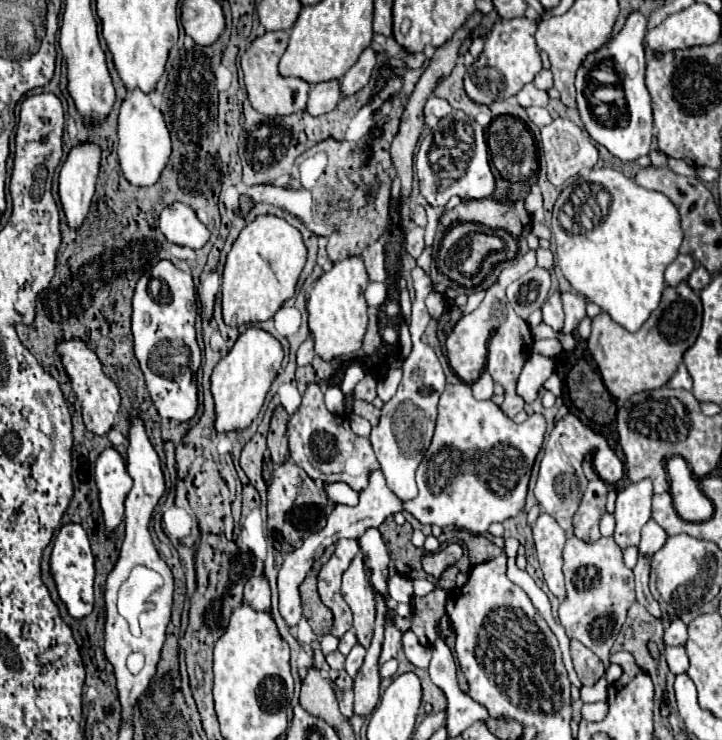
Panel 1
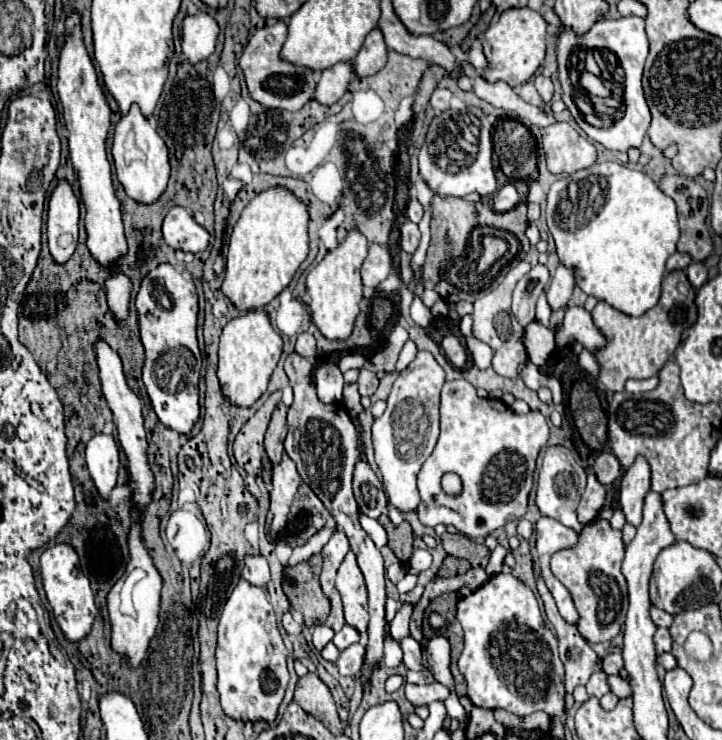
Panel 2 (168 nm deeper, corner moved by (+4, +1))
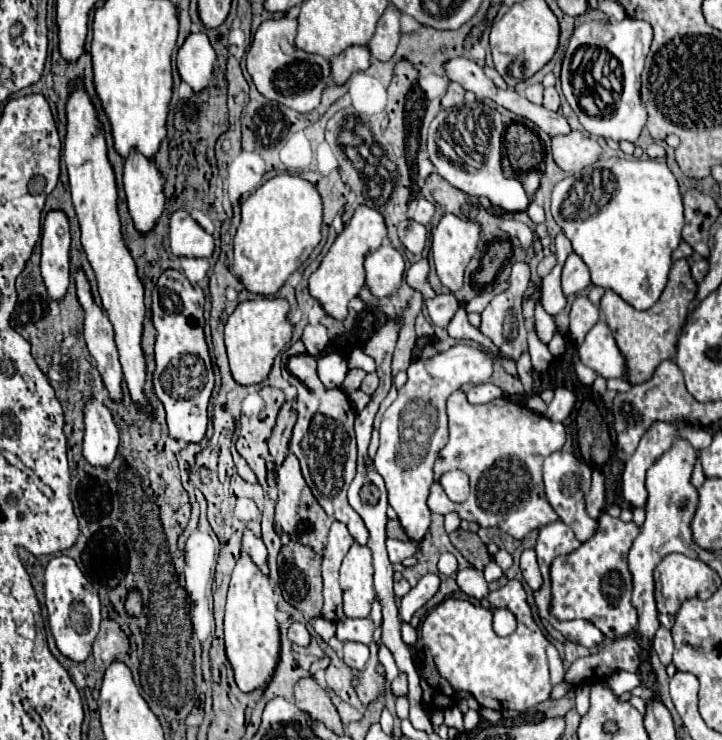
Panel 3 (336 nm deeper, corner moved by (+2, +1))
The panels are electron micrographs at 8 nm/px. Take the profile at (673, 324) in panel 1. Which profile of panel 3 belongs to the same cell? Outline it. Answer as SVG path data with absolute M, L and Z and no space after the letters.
M680 258L672 264L670 278L668 278L668 284L666 284L662 296L648 310L638 312L628 302L624 302L616 292L606 290L606 294L600 300L600 312L604 314L604 320L610 326L614 340L626 358L628 380L632 384L646 382L654 374L654 370L660 362L674 358L676 340L678 340L678 334L682 330L682 324L686 320L686 314L688 314L694 298L696 298L696 282L692 280L690 264L686 258Z

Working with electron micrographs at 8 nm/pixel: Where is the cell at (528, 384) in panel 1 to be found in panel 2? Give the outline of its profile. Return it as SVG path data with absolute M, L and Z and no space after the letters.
M530 322L524 332L524 346L528 352L528 360L536 366L544 366L554 352L554 332L550 328L540 326L538 322Z

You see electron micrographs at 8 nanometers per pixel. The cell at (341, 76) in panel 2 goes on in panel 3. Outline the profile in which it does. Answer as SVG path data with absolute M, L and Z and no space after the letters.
M352 46L340 52L340 56L334 56L332 60L332 74L336 84L344 84L350 74L366 70L370 66L370 52L368 46Z

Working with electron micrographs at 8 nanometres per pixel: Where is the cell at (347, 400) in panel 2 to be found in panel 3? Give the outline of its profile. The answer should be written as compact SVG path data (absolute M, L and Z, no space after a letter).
M352 368L352 370L348 372L348 376L346 376L346 380L342 382L342 390L344 390L346 394L358 390L358 388L360 388L360 382L362 382L364 376L366 376L364 370L360 370L360 368Z

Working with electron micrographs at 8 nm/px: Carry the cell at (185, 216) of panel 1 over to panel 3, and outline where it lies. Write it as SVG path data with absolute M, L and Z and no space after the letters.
M176 210L170 216L170 250L174 256L210 258L214 252L214 238L188 212Z

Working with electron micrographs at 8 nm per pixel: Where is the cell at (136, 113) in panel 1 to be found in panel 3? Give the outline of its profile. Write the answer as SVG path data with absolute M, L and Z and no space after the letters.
M132 152L124 162L124 190L130 216L140 234L154 230L164 212L164 178L154 160Z

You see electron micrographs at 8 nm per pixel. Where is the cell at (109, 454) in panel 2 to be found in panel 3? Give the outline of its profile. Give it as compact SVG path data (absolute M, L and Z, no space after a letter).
M92 396L84 404L84 458L94 466L108 466L118 448L118 428L112 412Z

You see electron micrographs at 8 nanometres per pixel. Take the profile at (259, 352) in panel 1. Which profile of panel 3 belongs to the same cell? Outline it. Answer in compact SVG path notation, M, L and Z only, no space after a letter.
M260 296L254 300L240 302L226 322L226 350L230 358L230 370L238 384L260 384L266 380L274 358L284 346L290 344L292 324L288 322L290 304L286 298Z

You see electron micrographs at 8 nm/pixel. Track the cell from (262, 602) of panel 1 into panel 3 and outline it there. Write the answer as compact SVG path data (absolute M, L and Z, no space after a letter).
M244 530L244 536L242 536L242 550L250 554L250 558L254 560L256 566L262 566L266 564L266 556L268 556L268 550L262 542L260 536L256 536L252 530Z

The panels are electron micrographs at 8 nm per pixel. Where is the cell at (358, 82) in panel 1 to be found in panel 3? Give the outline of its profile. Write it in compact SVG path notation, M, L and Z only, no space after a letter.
M388 6L378 22L378 28L376 28L370 44L368 44L372 58L382 60L382 62L390 60L400 42L400 34L402 34L400 32L400 12L394 6Z

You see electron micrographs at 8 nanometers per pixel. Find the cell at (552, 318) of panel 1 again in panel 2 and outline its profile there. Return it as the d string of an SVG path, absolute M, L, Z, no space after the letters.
M558 266L556 274L552 276L552 280L546 288L546 298L548 298L550 308L552 310L564 308L574 286L576 286L576 282L574 282L574 276L572 276L572 270L566 268L566 266Z

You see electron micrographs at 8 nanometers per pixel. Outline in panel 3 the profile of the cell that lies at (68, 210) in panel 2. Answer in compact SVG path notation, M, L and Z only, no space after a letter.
M60 210L48 212L42 226L42 280L52 300L62 300L70 284L70 226Z

